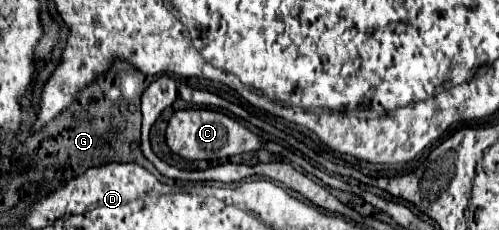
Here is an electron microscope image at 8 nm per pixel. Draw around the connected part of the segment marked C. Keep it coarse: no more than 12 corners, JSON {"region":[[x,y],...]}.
{"region":[[180,109],[166,145],[184,159],[260,149],[260,139],[224,113]]}

